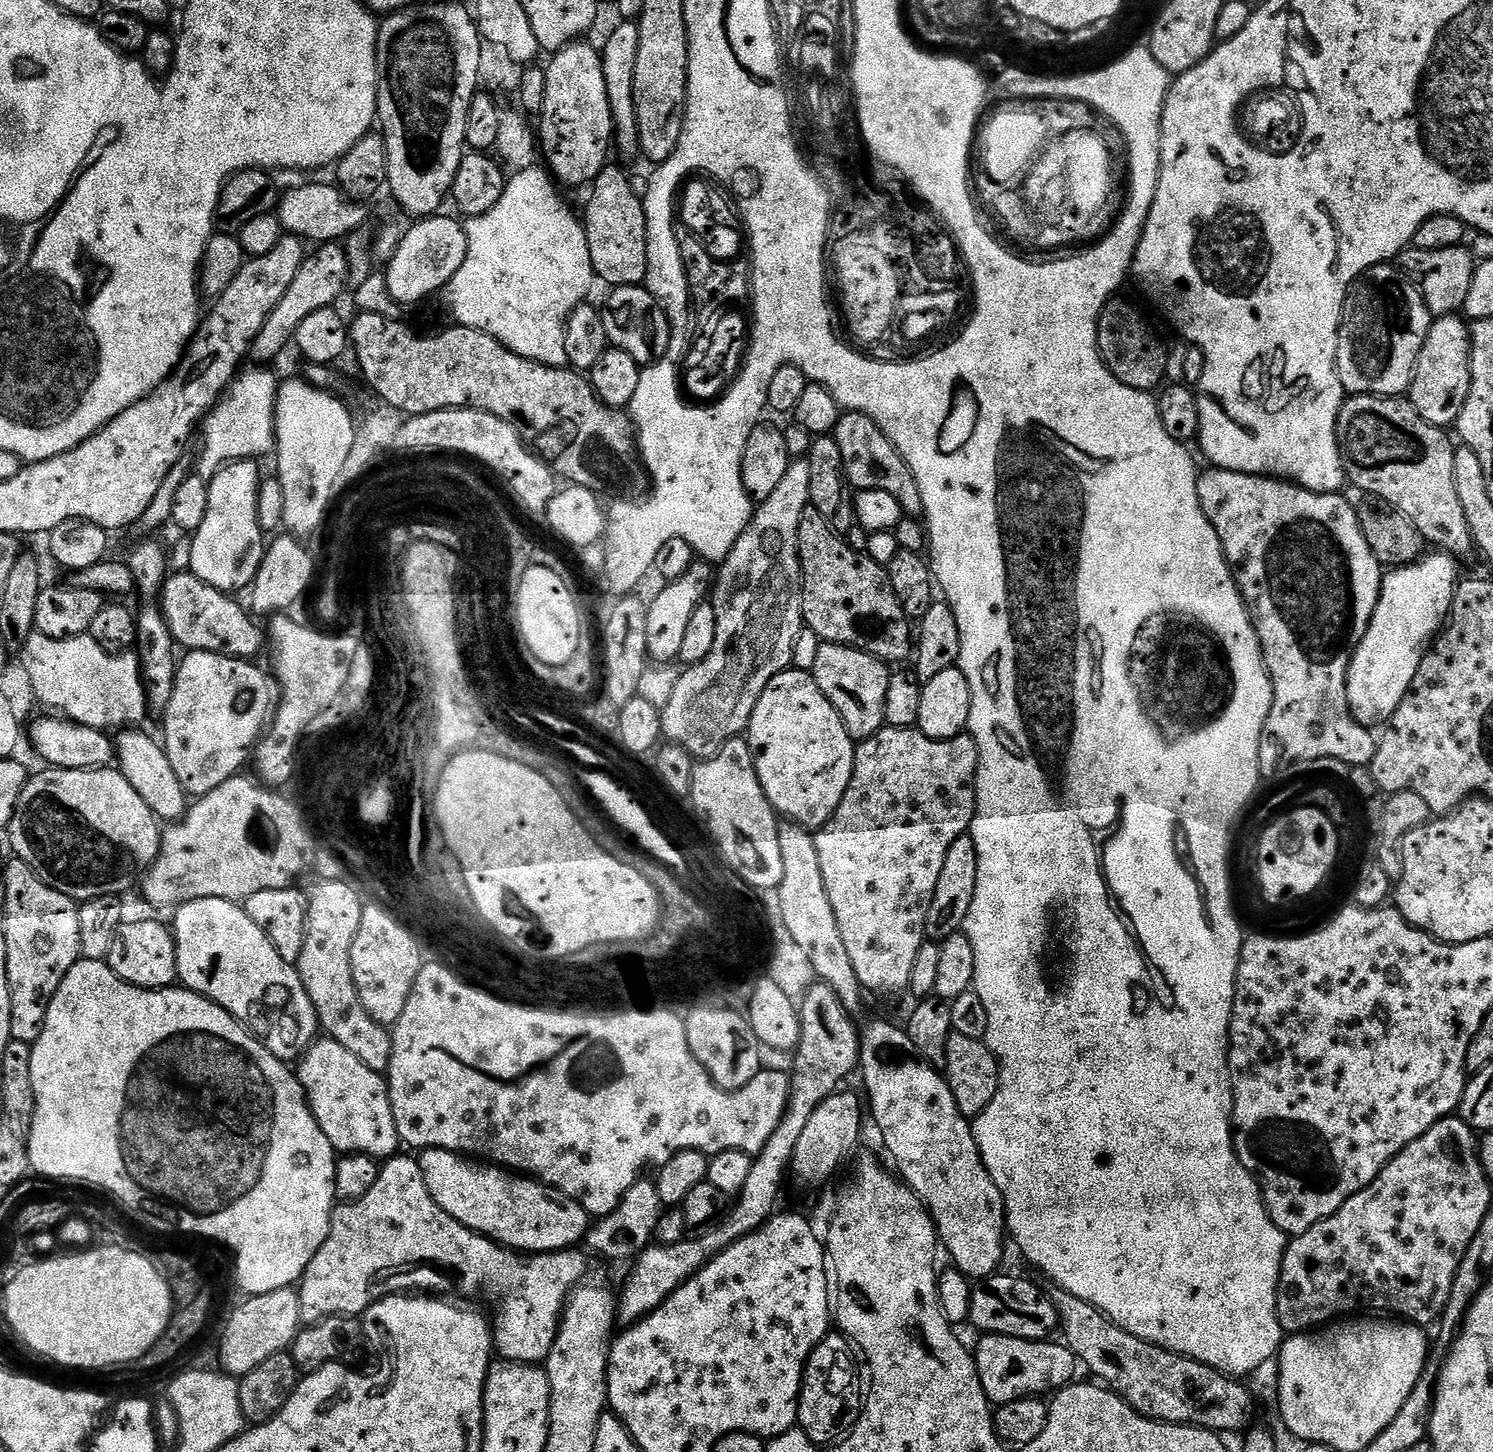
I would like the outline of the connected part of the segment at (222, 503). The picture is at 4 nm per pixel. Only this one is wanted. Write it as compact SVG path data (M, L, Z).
M255 459L234 460L223 465L217 471L220 473L208 480L206 516L191 537L187 567L199 580L220 592L236 594L239 588L247 589L258 574L258 566L264 557L266 533L256 514L262 473L256 464L259 463Z

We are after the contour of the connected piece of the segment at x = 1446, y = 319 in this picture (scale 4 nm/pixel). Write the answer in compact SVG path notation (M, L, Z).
M1463 315L1435 317L1426 334L1426 342L1416 359L1416 370L1406 396L1420 417L1436 428L1447 429L1455 425L1462 406L1470 394L1472 381L1472 350L1470 328Z

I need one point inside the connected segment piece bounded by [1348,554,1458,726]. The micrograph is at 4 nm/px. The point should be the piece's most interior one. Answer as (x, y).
(1414, 601)

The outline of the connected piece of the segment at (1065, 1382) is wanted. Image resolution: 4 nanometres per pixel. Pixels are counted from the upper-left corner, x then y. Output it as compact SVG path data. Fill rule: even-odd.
M984 1334L979 1337L980 1345L974 1348L974 1359L976 1362L976 1373L980 1375L980 1385L993 1405L1009 1404L1020 1400L1023 1396L1039 1397L1040 1392L1055 1393L1061 1388L1068 1387L1072 1376L1078 1369L1078 1361L1068 1345L1063 1342L1045 1342L1043 1340L1023 1340L1013 1336L994 1336Z

